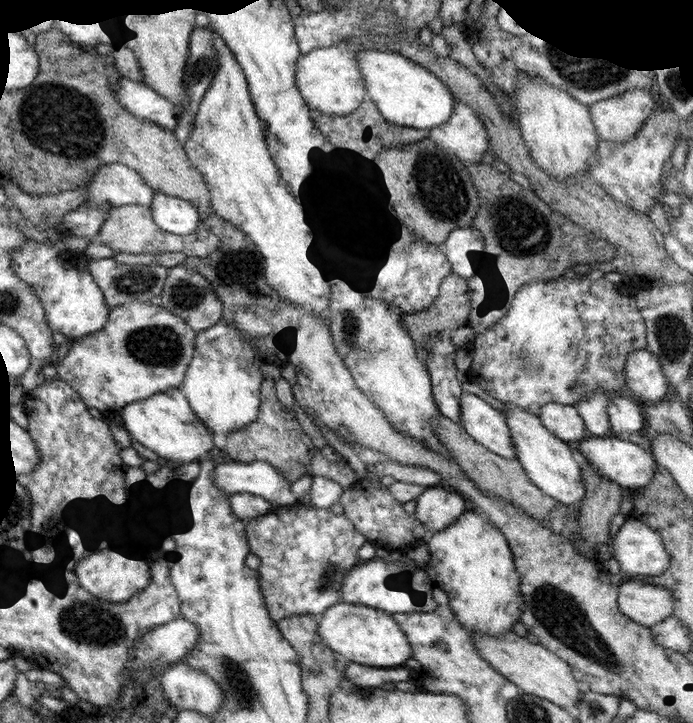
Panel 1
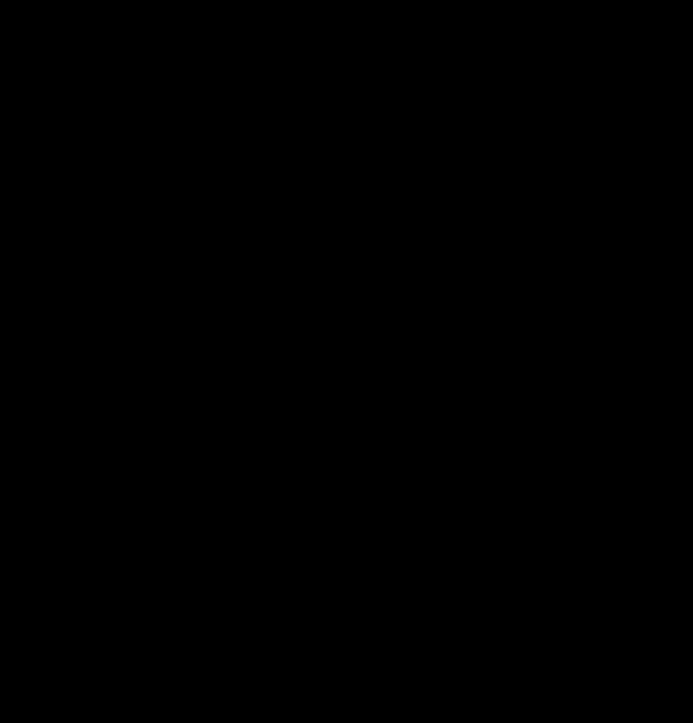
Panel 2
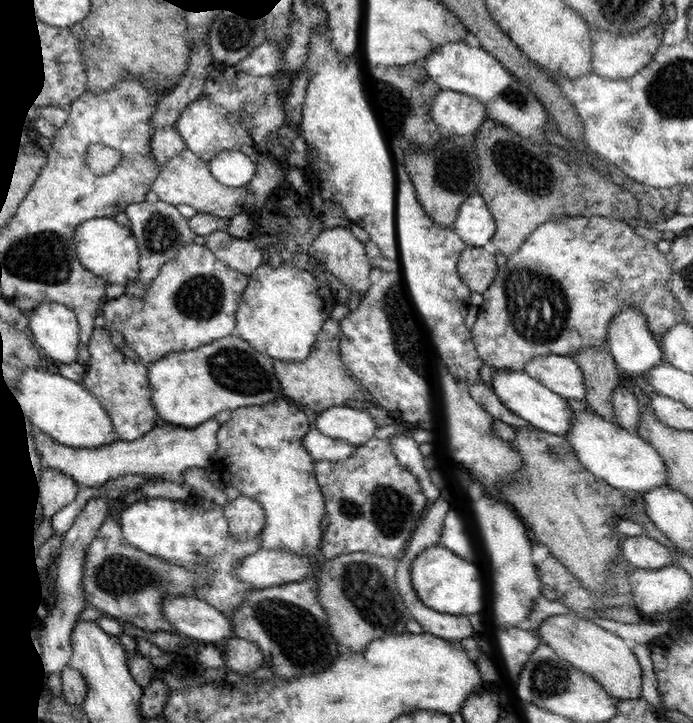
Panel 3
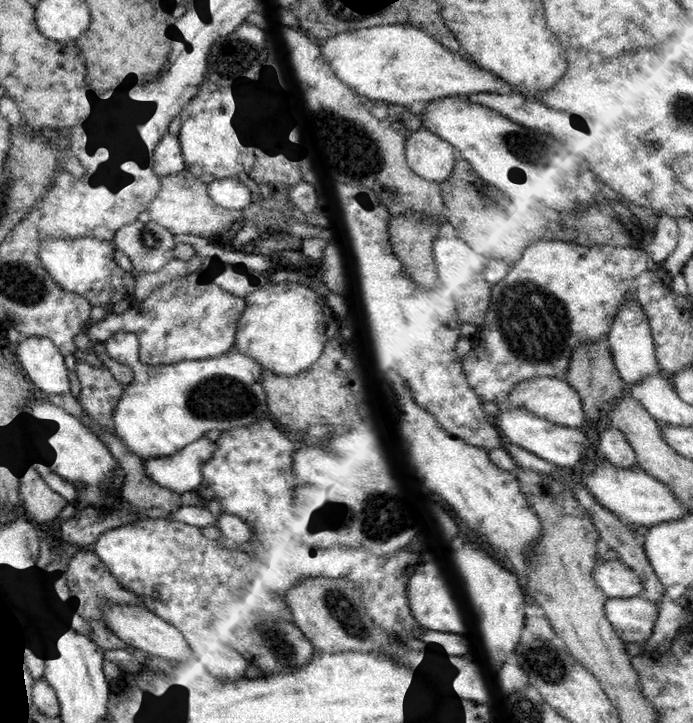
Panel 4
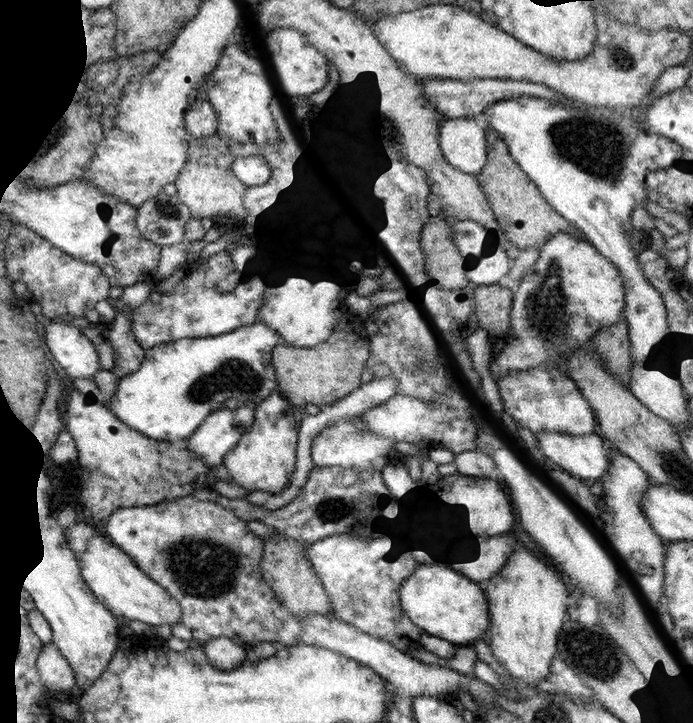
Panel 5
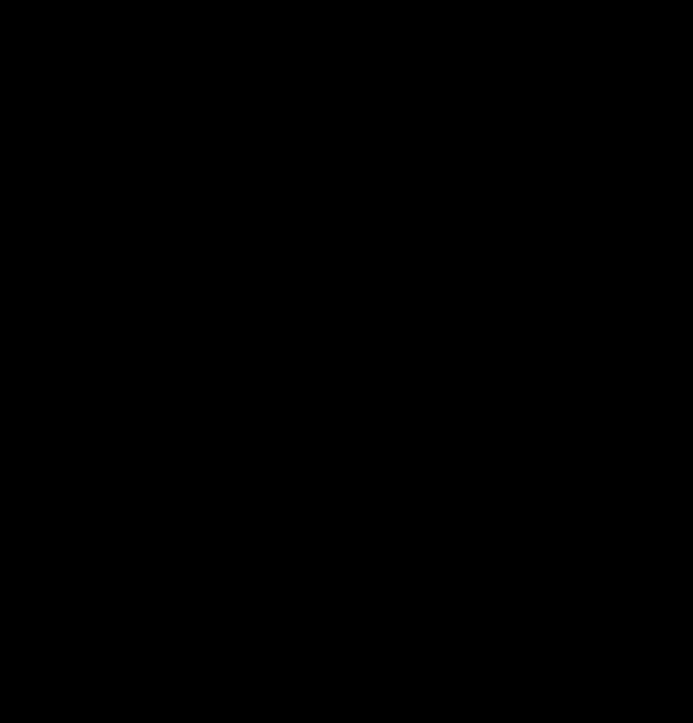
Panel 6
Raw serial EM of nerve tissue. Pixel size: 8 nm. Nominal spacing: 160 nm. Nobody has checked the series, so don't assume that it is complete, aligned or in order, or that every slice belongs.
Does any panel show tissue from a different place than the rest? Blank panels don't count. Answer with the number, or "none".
none

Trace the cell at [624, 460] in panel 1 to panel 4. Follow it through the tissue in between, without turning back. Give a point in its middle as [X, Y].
[692, 443]

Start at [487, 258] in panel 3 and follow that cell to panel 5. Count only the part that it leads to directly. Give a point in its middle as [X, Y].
[493, 303]

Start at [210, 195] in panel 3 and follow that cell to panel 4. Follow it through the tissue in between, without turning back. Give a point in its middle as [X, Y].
[183, 207]

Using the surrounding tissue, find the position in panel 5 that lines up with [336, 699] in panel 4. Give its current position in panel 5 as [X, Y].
[322, 697]

